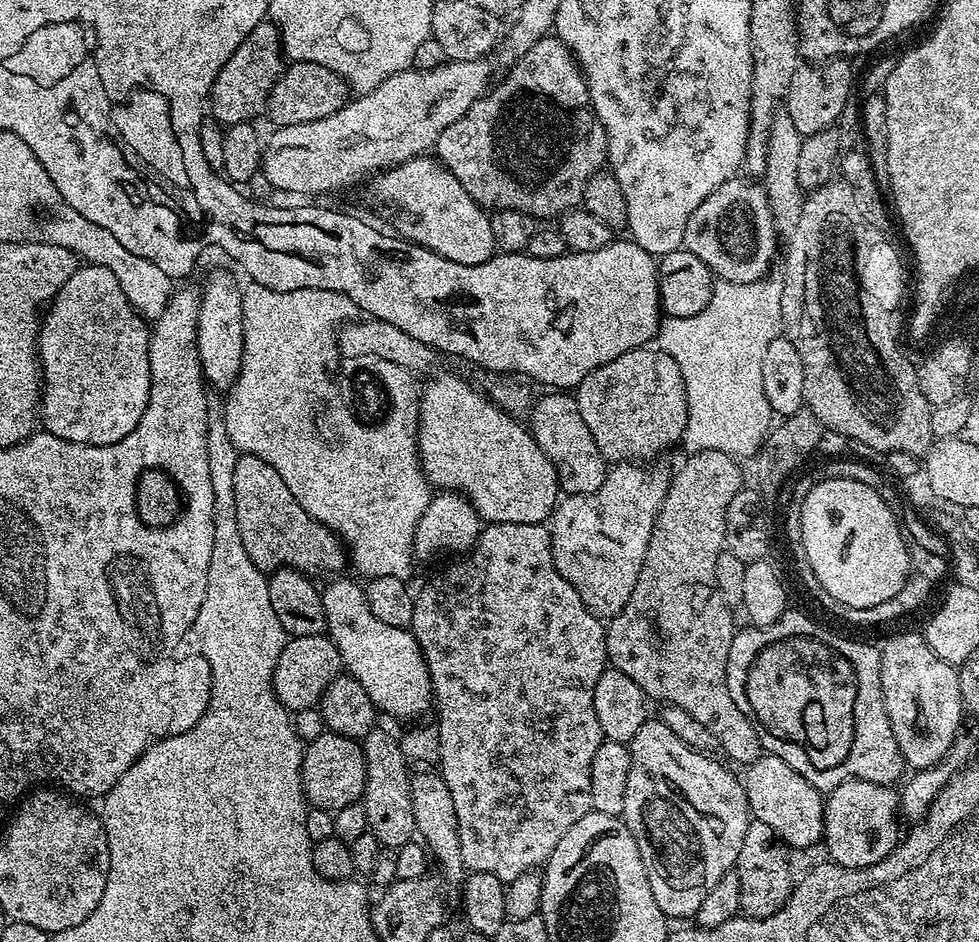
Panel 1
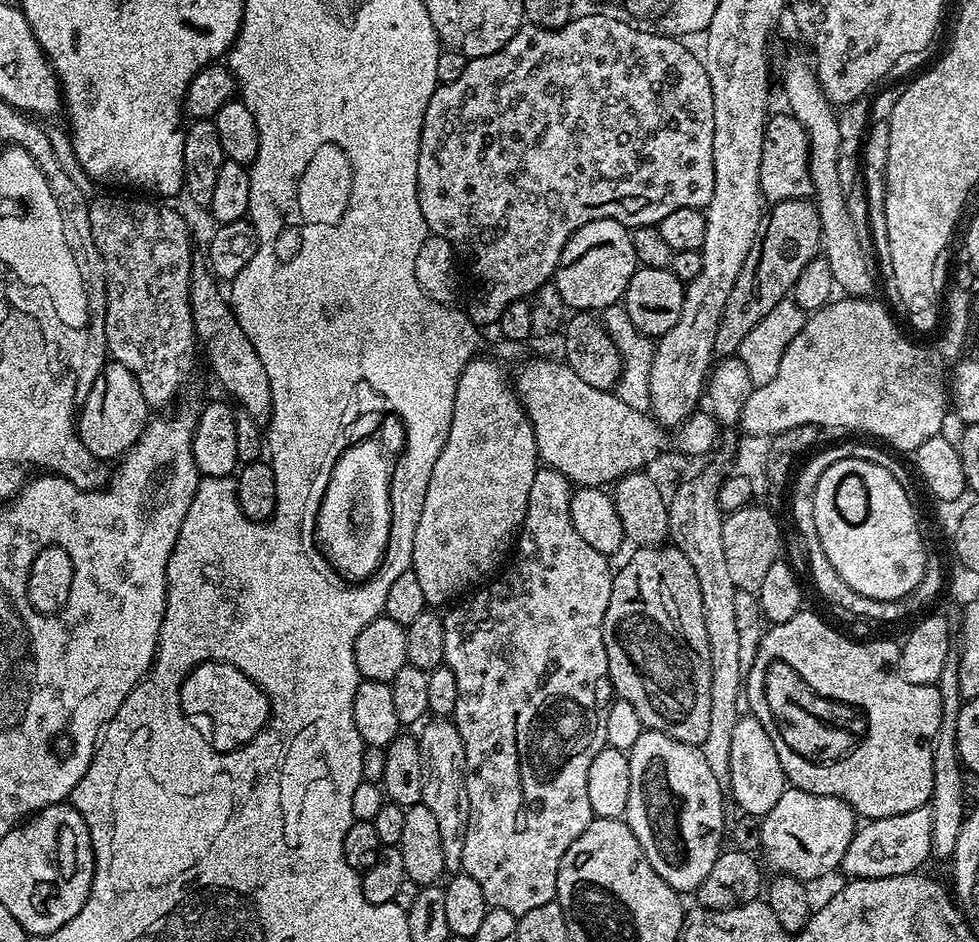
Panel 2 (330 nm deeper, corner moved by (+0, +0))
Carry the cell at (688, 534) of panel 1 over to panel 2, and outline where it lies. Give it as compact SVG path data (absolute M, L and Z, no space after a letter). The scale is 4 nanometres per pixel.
M675 546L636 548L633 553L621 568L615 569L610 606L606 606L602 626L613 693L634 706L645 729L661 732L678 742L699 746L710 731L712 659L698 574L694 574L690 558L686 558L686 554L679 552Z

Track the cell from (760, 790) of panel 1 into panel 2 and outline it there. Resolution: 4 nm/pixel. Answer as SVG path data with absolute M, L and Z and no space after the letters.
M751 714L741 715L734 726L734 738L730 742L730 796L736 799L741 813L750 816L764 815L782 798L786 787L786 777L782 770L782 762L778 762L778 753L774 751L774 742L770 742L770 734Z

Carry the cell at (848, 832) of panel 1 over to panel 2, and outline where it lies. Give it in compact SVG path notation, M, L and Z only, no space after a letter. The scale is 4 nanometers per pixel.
M785 787L782 798L774 802L774 806L763 816L760 822L762 830L762 842L760 852L765 865L773 868L772 872L784 873L796 876L805 882L812 882L827 872L832 872L841 867L843 855L850 846L852 837L858 829L858 817L852 807L837 796L823 796L822 794L810 794L801 788Z

